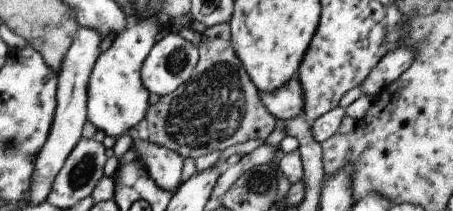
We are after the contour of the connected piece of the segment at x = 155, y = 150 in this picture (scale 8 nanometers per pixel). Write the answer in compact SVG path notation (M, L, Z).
M139 137L132 141L134 159L142 163L144 174L166 191L176 191L181 185L180 170L182 158L173 151Z

